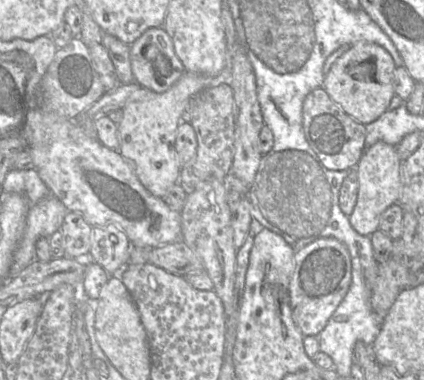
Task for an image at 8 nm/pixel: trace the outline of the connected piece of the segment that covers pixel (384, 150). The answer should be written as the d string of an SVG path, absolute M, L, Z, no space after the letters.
M378 141L367 148L357 165L359 190L354 211L349 216L352 227L363 236L371 236L379 229L381 214L398 203L401 194L400 166L396 146Z

